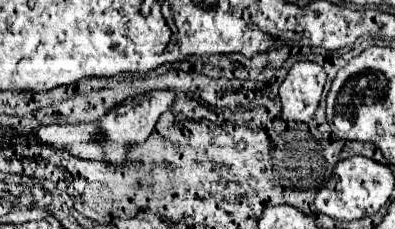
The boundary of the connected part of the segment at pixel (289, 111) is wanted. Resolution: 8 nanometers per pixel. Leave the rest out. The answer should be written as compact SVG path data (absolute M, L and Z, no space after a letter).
M298 61L290 67L286 79L280 85L280 117L284 121L308 123L320 103L320 95L326 83L326 71L318 63Z

